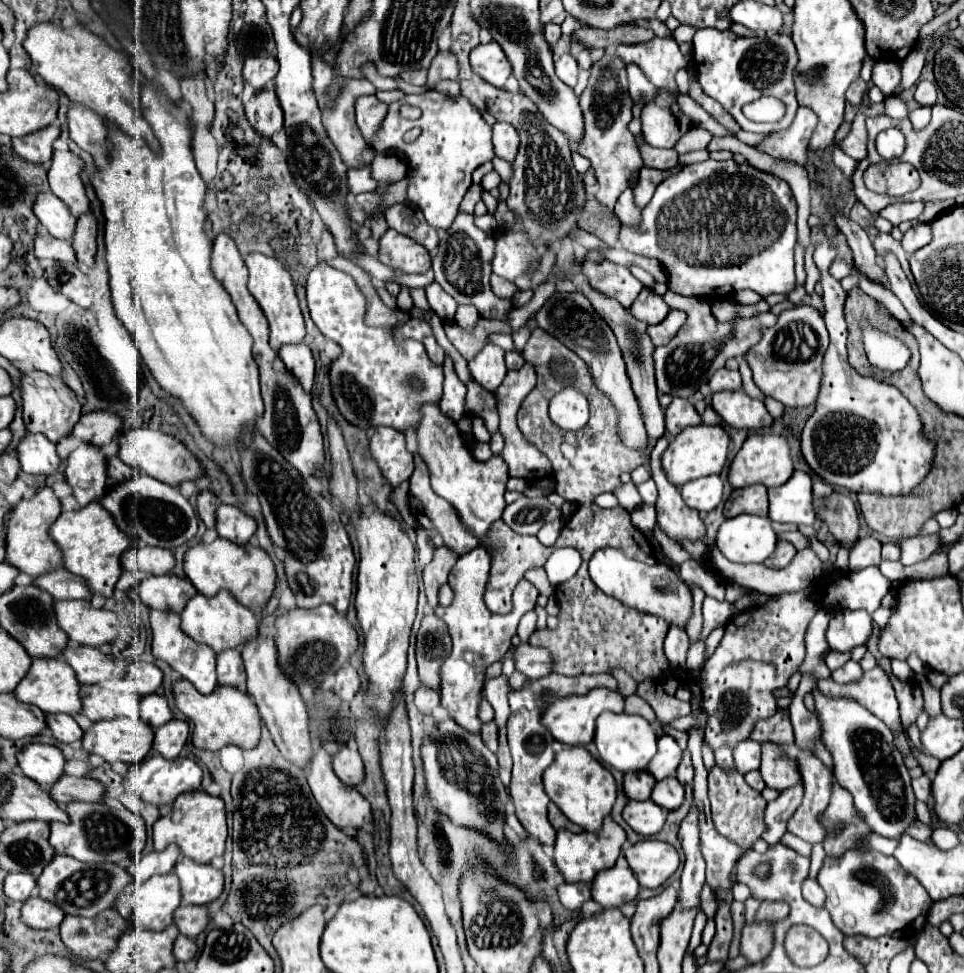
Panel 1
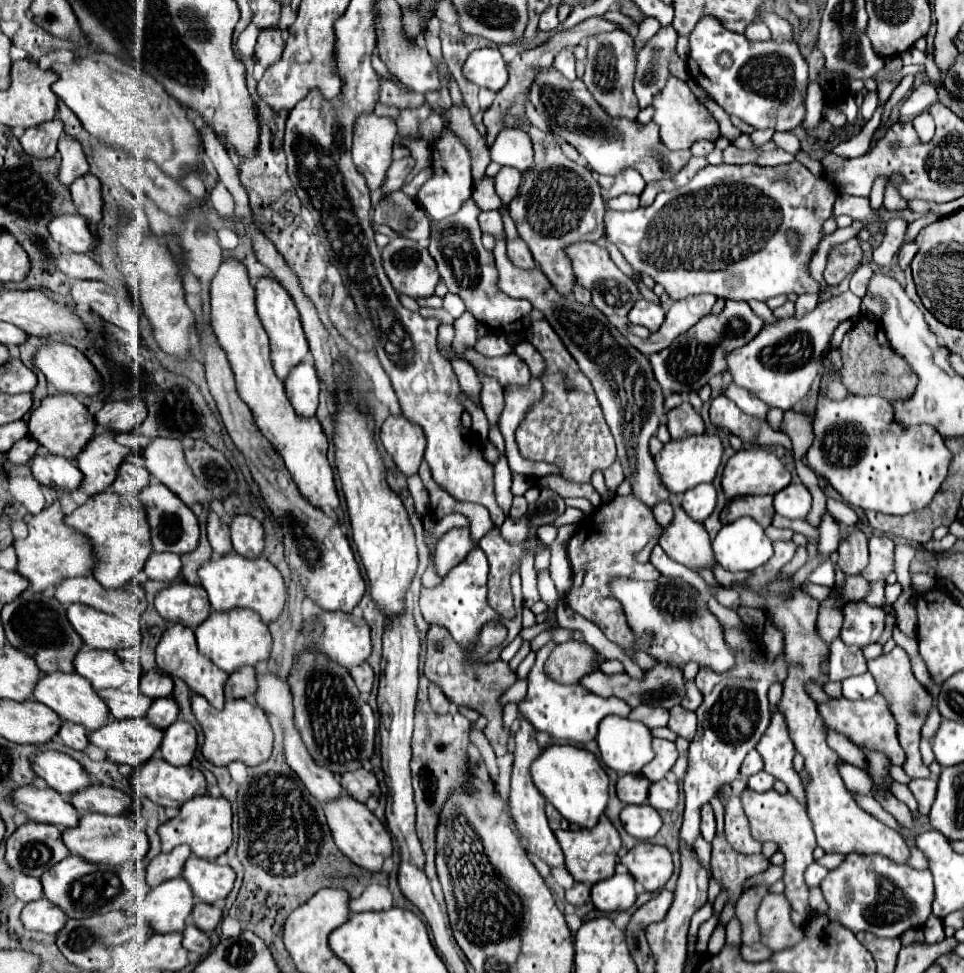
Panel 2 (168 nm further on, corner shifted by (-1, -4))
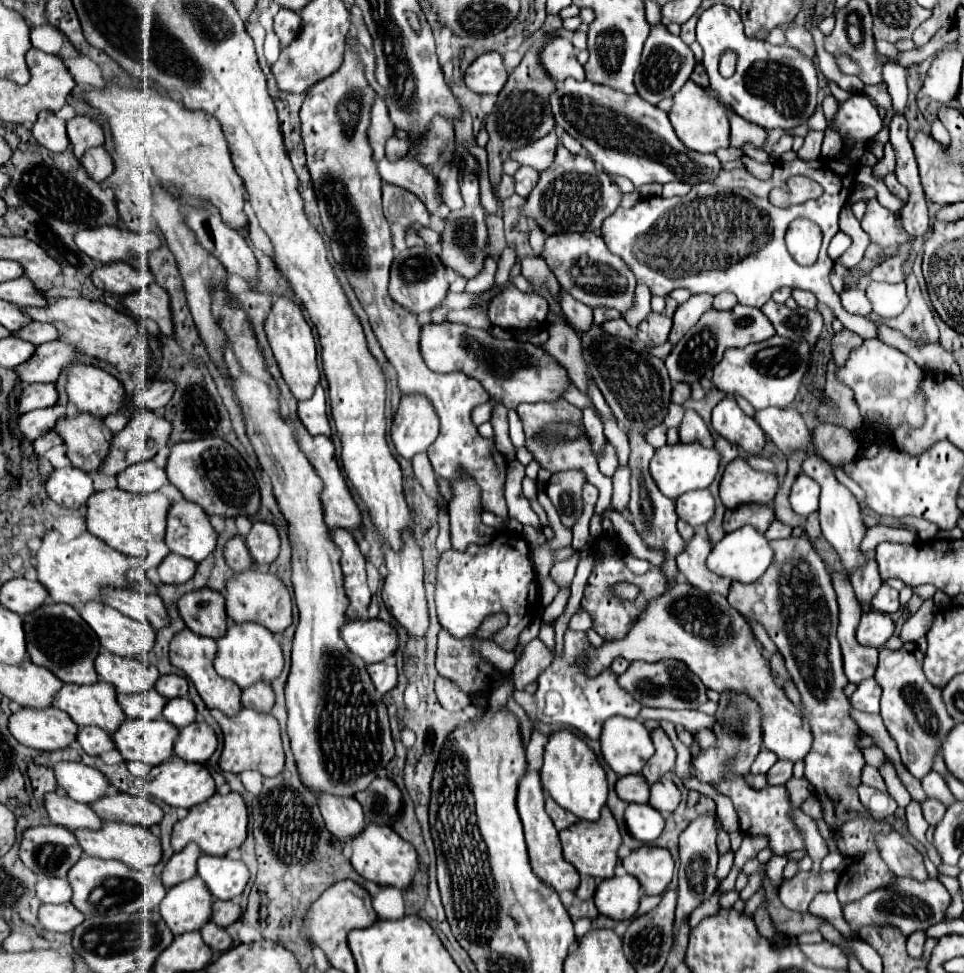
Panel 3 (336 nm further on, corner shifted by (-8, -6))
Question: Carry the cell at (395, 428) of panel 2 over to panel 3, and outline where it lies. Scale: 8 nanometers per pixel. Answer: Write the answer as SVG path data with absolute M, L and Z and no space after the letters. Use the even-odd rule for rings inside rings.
M403 394L391 426L391 438L397 452L411 460L435 442L437 432L439 418L429 398L423 394Z

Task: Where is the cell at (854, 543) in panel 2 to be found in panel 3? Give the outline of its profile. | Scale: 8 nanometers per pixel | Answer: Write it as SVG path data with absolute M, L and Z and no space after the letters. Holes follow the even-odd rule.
M871 560L867 566L863 566L851 574L851 586L861 604L871 604L871 600L877 594L881 584L883 584L883 580L879 576L875 560Z

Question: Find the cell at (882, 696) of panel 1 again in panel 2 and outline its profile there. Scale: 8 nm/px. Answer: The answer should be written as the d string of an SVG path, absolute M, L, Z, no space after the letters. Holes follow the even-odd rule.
M880 692L876 696L872 696L870 700L848 700L844 696L832 698L832 700L818 704L818 710L820 710L820 714L829 728L844 734L855 745L884 748L884 752L888 752L888 756L892 756L892 764L904 766L906 754L898 742L898 732L896 732L898 724L890 712L888 700Z

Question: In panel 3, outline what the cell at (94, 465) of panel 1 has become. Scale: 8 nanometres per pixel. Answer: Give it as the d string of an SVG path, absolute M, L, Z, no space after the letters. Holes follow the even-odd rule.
M139 410L131 420L129 424L113 436L113 442L111 442L111 452L107 456L107 460L103 462L101 466L101 474L109 474L109 476L115 476L119 474L121 470L125 470L127 466L131 464L137 464L137 462L143 462L143 460L149 460L153 458L159 448L167 446L169 442L169 436L171 436L171 422L165 420L163 414L157 414L153 410Z

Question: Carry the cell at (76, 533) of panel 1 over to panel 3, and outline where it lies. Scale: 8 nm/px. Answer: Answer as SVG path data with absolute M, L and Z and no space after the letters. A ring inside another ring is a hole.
M111 488L103 492L95 492L87 502L87 530L103 540L117 552L127 556L141 556L141 548L147 550L145 564L139 570L131 570L127 576L131 582L139 580L141 572L147 572L153 566L159 566L161 560L169 554L165 546L165 518L173 500L165 492L147 492L147 494L133 494L123 492L121 488Z

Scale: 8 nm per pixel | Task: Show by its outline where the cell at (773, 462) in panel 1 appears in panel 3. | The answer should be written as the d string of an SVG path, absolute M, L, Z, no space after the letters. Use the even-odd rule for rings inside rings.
M735 458L723 472L719 498L729 510L741 504L769 504L775 498L777 488L779 482L775 476L757 472L743 458Z

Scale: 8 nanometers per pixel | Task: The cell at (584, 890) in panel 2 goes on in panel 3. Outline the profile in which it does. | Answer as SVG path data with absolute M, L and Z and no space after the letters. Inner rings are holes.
M583 876L583 878L581 878L581 884L579 884L577 892L575 892L575 896L577 896L577 898L581 898L581 900L593 898L595 888L597 888L597 880L595 880L595 878L591 878L591 876Z

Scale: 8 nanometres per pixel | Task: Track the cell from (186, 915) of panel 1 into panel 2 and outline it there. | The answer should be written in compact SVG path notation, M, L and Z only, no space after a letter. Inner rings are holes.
M198 902L194 906L194 910L192 910L192 922L194 922L194 926L198 930L206 932L206 934L210 934L218 926L220 920L222 920L222 910L216 908L216 906L212 906L212 904L200 904Z

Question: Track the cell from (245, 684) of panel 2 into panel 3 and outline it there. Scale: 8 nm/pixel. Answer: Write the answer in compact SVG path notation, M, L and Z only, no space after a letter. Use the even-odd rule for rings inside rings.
M257 682L255 686L249 686L247 690L243 690L241 702L243 702L243 708L251 708L251 710L257 710L263 714L271 712L271 708L275 704L275 694L271 692L271 684Z

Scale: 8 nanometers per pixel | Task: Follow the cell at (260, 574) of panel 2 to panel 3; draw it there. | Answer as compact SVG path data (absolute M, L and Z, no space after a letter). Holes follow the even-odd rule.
M257 568L243 574L235 574L227 582L225 600L227 600L227 616L235 624L255 622L255 624L263 624L273 634L283 634L293 622L293 612L291 612L293 602L289 590L275 574L263 574Z

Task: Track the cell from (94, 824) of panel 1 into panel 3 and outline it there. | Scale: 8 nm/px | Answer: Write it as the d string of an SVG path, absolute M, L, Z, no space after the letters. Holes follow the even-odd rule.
M105 822L103 830L75 830L75 836L79 838L79 846L83 846L85 854L105 858L105 860L121 860L127 866L133 866L135 870L145 870L155 866L161 860L161 840L143 826L131 826L131 824L119 824L119 822Z

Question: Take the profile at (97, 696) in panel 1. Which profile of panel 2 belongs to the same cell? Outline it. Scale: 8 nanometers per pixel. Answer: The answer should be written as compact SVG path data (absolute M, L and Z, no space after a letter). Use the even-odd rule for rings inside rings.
M108 688L108 690L98 690L96 692L108 706L110 714L116 718L116 720L124 720L124 718L144 718L150 704L152 704L152 698L144 696L144 694L124 694L120 690L114 690L114 688Z

